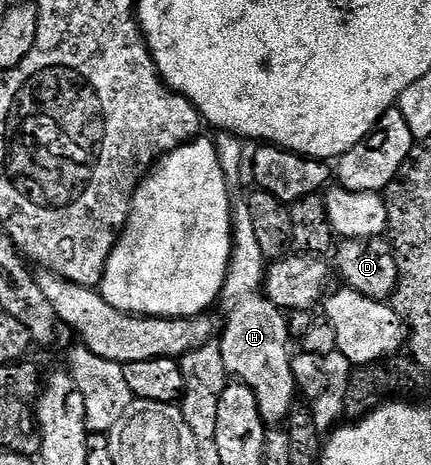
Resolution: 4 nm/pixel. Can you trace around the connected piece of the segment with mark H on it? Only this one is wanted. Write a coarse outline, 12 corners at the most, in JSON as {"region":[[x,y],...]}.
{"region":[[249,205],[233,207],[222,302],[228,376],[271,425],[297,386],[288,316],[261,290],[265,260]]}

